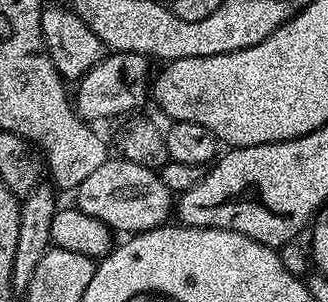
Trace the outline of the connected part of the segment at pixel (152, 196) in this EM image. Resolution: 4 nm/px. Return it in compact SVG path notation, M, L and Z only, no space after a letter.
M110 157L103 165L99 165L95 173L89 174L75 188L76 195L75 205L78 209L87 213L87 217L103 221L117 233L140 233L164 226L175 203L172 192L154 168L135 165L135 161L127 161L120 157Z

